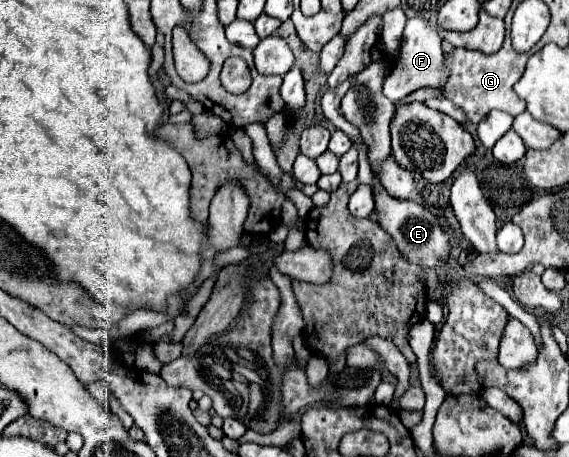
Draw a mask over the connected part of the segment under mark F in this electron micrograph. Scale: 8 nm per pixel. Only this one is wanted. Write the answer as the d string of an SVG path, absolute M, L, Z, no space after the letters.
M407 19L405 31L403 31L403 41L401 41L401 67L395 67L391 71L391 75L385 79L383 93L395 103L397 99L401 99L421 87L439 87L441 79L445 79L445 77L447 77L447 73L443 67L443 51L441 51L439 33L421 19Z

